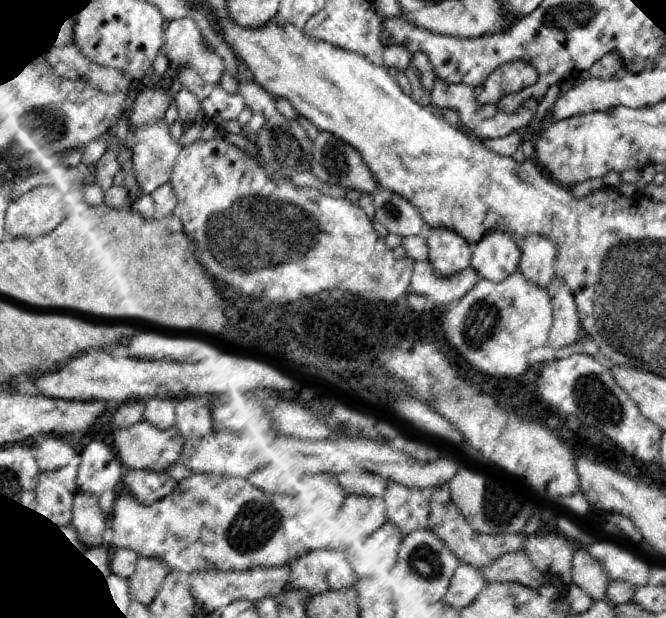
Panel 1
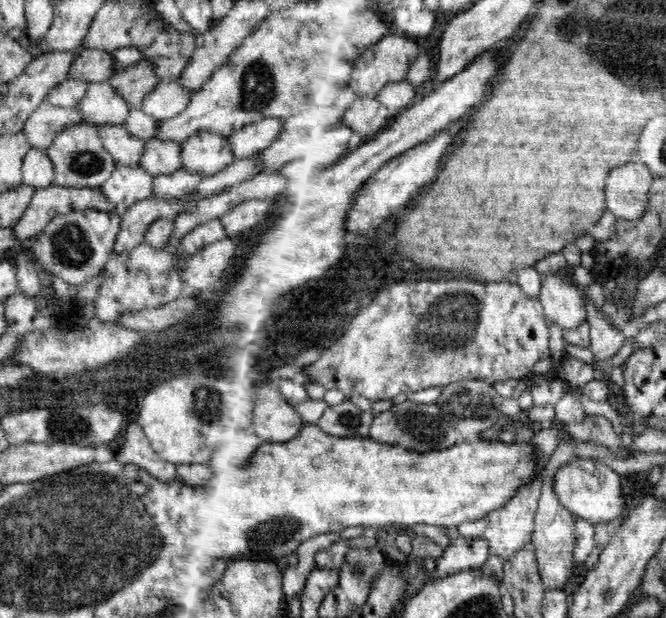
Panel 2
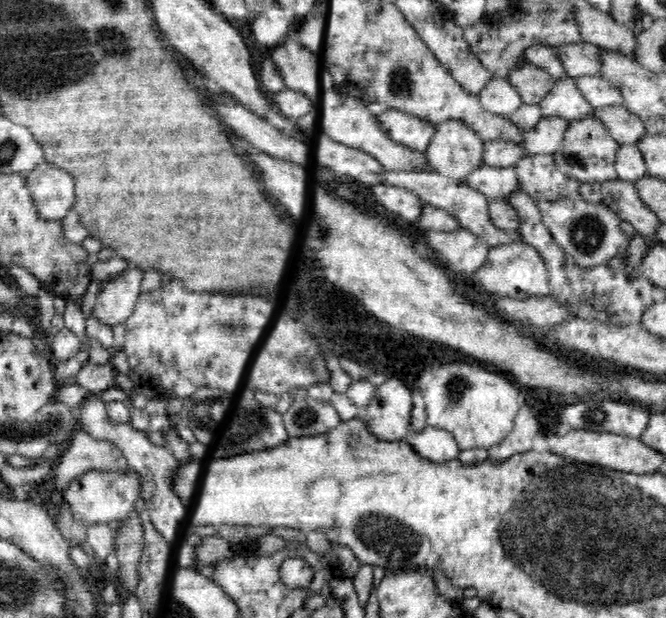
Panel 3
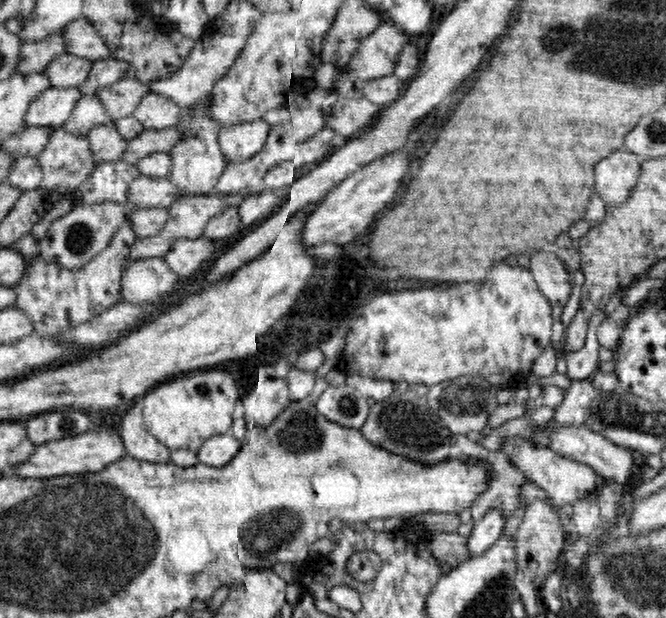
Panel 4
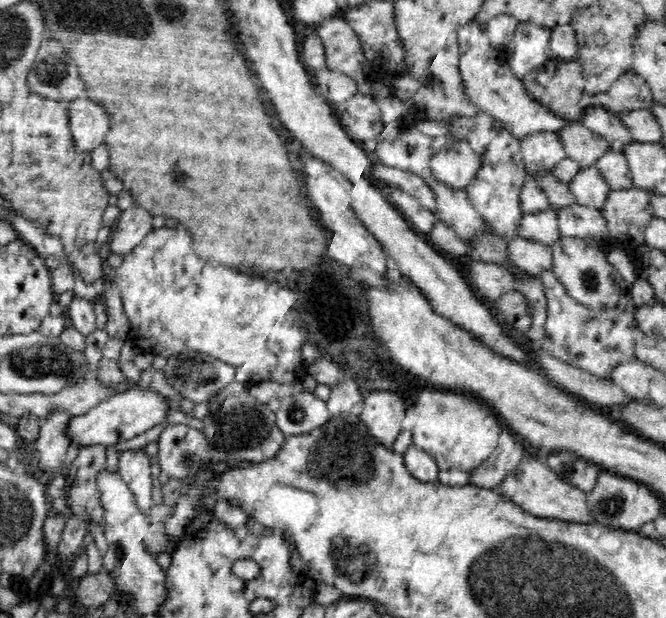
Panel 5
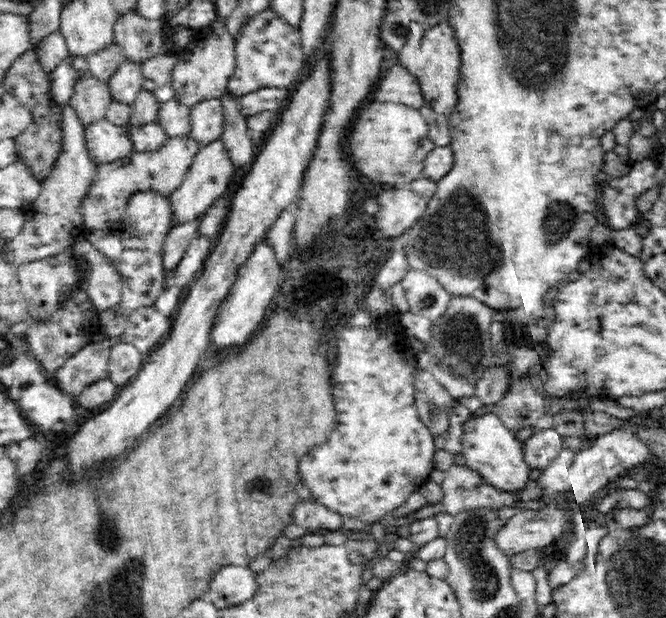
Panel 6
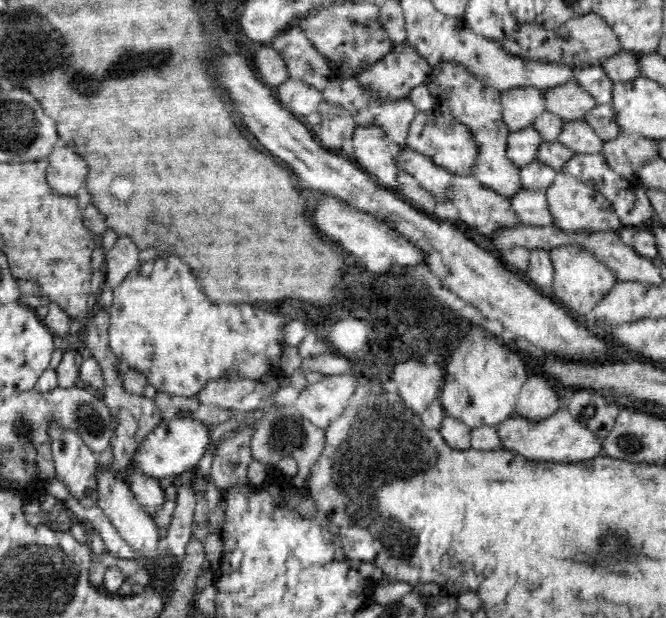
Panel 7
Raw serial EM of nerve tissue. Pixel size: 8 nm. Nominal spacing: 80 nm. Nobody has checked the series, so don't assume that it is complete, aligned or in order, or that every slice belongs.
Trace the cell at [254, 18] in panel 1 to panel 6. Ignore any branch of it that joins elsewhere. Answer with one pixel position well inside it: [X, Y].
[488, 447]

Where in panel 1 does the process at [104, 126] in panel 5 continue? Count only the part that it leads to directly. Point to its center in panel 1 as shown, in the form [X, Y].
[37, 210]

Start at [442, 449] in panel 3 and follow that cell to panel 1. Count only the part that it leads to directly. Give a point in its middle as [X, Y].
[495, 255]

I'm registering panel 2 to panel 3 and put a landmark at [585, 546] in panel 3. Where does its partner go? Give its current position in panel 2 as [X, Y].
[74, 553]

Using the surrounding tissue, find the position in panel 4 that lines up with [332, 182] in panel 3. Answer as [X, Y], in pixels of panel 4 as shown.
[314, 179]

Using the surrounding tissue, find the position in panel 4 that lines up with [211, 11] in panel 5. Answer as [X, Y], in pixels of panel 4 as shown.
[509, 39]

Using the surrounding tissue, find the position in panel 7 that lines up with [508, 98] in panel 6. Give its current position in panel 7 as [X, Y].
[529, 509]

